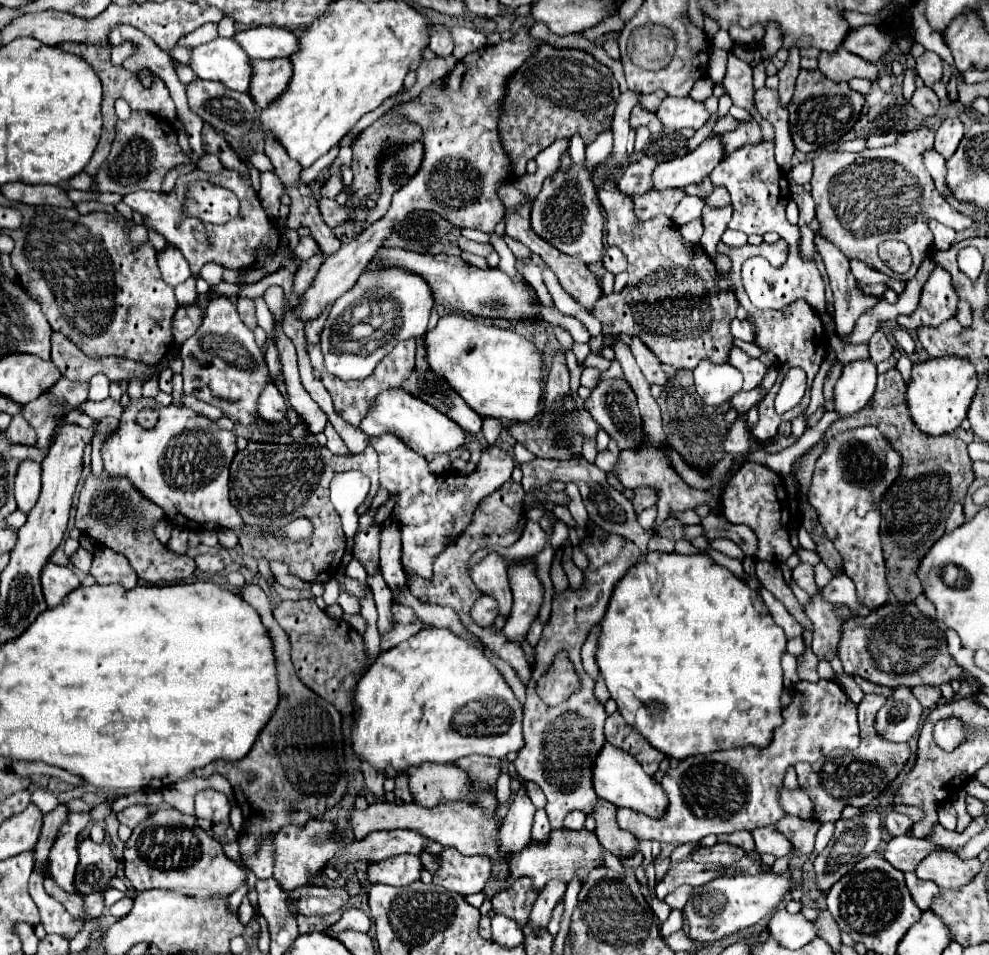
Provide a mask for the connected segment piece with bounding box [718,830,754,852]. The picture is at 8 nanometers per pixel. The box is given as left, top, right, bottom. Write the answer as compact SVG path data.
M738 830L738 832L732 832L732 834L720 834L718 836L720 842L732 842L732 844L738 844L740 848L744 848L746 852L754 850L754 840L752 840L752 834L746 832L746 830Z

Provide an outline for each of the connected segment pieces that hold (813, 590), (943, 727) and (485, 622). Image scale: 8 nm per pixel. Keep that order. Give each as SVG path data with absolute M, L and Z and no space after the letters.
M798 564L794 570L792 570L792 578L794 582L806 590L810 596L818 594L818 586L814 582L814 572L812 572L812 566L810 564Z
M956 718L940 720L934 726L934 740L944 750L954 750L954 746L958 746L958 742L964 738L964 734L966 734L966 728Z
M482 596L482 598L478 598L476 602L474 602L474 606L472 606L472 610L470 610L470 616L472 616L472 620L478 624L478 626L492 626L492 622L494 622L494 618L498 616L498 612L496 612L496 602L490 598L490 596Z

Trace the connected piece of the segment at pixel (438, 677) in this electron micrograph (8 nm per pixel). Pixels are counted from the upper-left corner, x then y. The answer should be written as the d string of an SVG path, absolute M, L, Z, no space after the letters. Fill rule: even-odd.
M430 626L422 628L414 638L380 652L376 662L360 678L354 698L350 740L354 756L382 774L388 766L396 772L406 772L410 766L420 766L424 762L454 762L470 754L506 758L508 752L518 752L524 746L522 706L482 650L446 628Z

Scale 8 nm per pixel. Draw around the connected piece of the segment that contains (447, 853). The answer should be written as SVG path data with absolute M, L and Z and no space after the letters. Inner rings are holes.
M444 848L434 858L438 860L438 870L434 872L432 882L450 892L458 892L464 896L482 892L492 872L490 858L464 856L454 848Z

